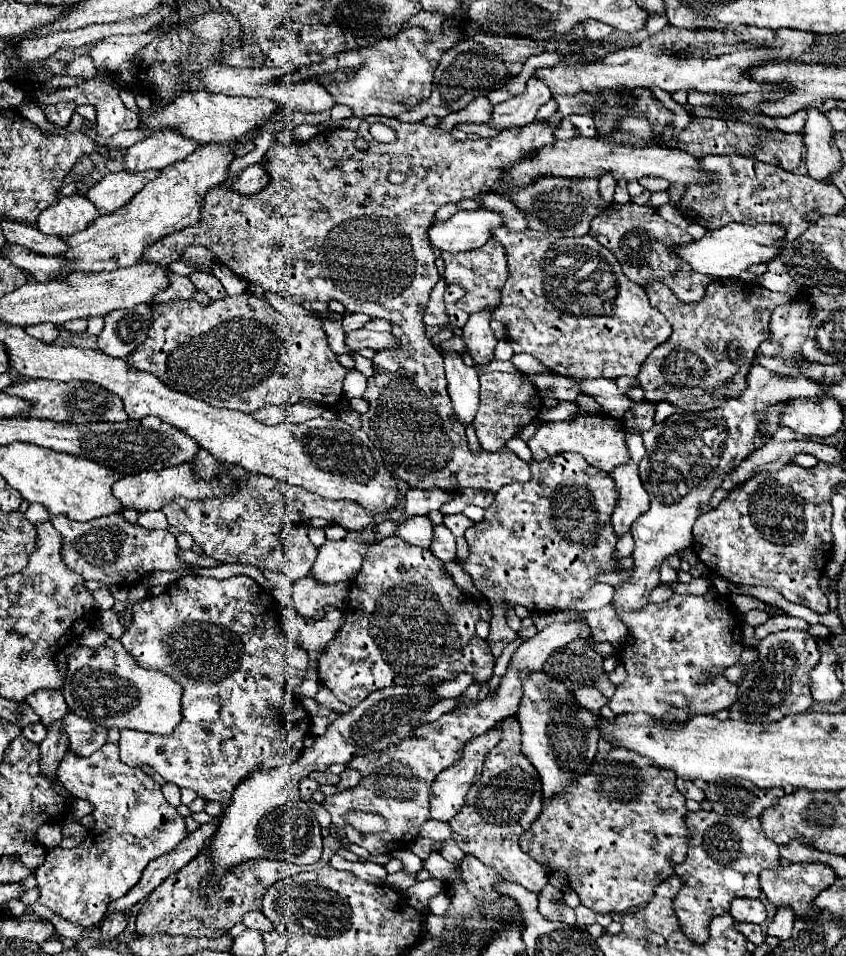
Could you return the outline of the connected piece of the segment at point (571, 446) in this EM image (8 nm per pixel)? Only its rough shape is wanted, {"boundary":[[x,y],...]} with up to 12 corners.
{"boundary":[[608,414],[540,426],[534,460],[578,452],[606,472],[628,462],[624,424]]}

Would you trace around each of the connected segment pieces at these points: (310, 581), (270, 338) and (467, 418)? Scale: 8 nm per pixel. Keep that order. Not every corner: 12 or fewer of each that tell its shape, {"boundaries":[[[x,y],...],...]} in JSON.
{"boundaries":[[[294,582],[292,608],[312,618],[324,606],[344,608],[348,584]],[[154,306],[138,370],[216,408],[336,406],[314,314]],[[442,352],[448,394],[462,424],[478,410],[480,372],[517,370],[511,361],[466,366]]]}

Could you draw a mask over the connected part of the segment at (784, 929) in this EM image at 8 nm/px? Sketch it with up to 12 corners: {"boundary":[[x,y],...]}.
{"boundary":[[790,906],[776,910],[766,934],[780,940],[790,938],[794,910]]}

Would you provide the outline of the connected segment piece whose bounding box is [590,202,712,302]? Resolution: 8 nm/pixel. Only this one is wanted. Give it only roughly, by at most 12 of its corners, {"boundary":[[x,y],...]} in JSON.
{"boundary":[[628,202],[592,220],[590,236],[632,282],[660,280],[698,302],[712,278],[668,246],[692,242],[652,206]]}

